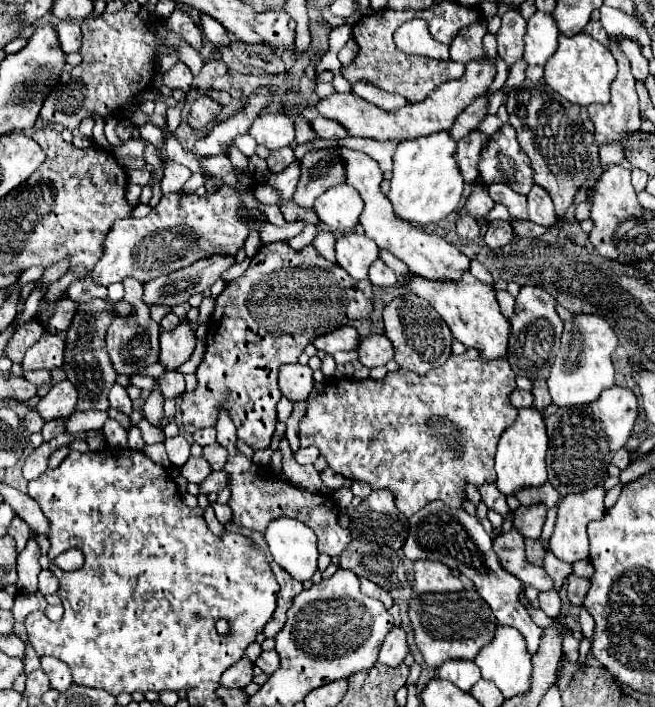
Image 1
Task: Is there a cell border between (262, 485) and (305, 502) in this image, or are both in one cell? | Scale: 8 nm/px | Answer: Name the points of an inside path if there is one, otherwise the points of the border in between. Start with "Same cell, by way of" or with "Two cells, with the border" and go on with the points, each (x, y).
Same cell, by way of (283, 489)

